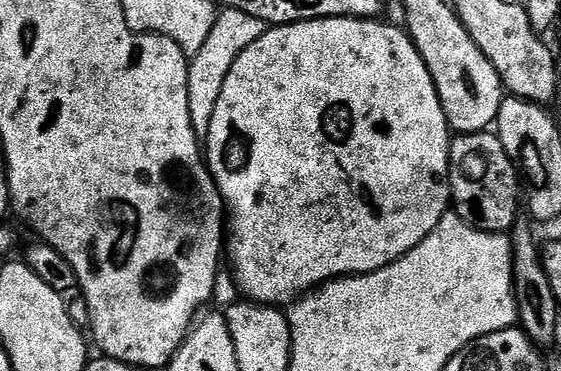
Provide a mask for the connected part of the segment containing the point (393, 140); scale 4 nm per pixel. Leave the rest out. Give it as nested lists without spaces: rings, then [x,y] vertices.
[[[379,18],[374,19],[307,19],[301,23],[281,23],[269,26],[268,31],[250,49],[242,49],[242,57],[230,65],[230,73],[226,73],[226,82],[222,84],[222,93],[218,96],[218,106],[214,109],[214,117],[210,120],[210,129],[206,136],[206,162],[208,172],[212,175],[212,180],[216,183],[216,188],[220,191],[220,198],[224,202],[226,212],[226,255],[232,258],[231,274],[236,280],[239,294],[245,300],[256,304],[269,305],[291,305],[302,295],[307,295],[309,291],[320,287],[324,283],[330,283],[337,277],[347,277],[349,275],[365,275],[371,271],[382,269],[390,265],[396,259],[400,259],[410,249],[414,249],[425,239],[430,232],[442,221],[444,215],[450,211],[450,192],[448,190],[448,144],[450,142],[450,128],[446,117],[443,115],[443,107],[439,101],[439,93],[436,92],[435,83],[419,55],[418,49],[411,41],[411,37],[403,26],[391,27],[388,23],[380,23]]]

